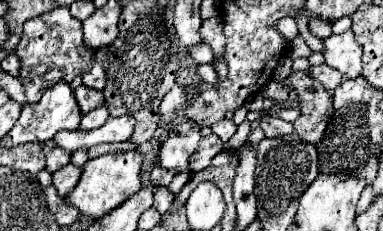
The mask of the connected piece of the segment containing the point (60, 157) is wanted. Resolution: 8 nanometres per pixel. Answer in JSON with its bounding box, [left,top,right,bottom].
[44,140,72,174]

